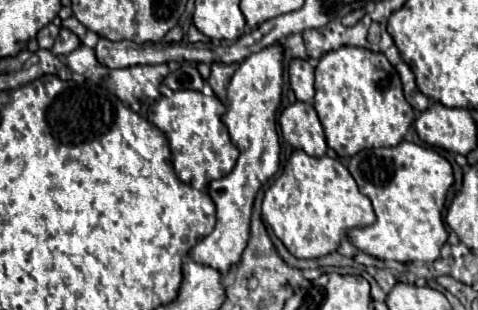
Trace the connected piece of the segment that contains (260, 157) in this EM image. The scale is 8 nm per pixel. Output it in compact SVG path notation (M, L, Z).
M276 42L256 54L250 54L234 72L228 86L228 112L224 124L230 130L232 144L240 150L240 158L230 174L222 180L210 182L210 198L216 204L216 226L192 248L192 260L218 268L228 274L230 266L240 262L248 242L250 214L258 190L276 174L280 166L280 140L278 140L278 110L282 104L284 88L284 44Z

